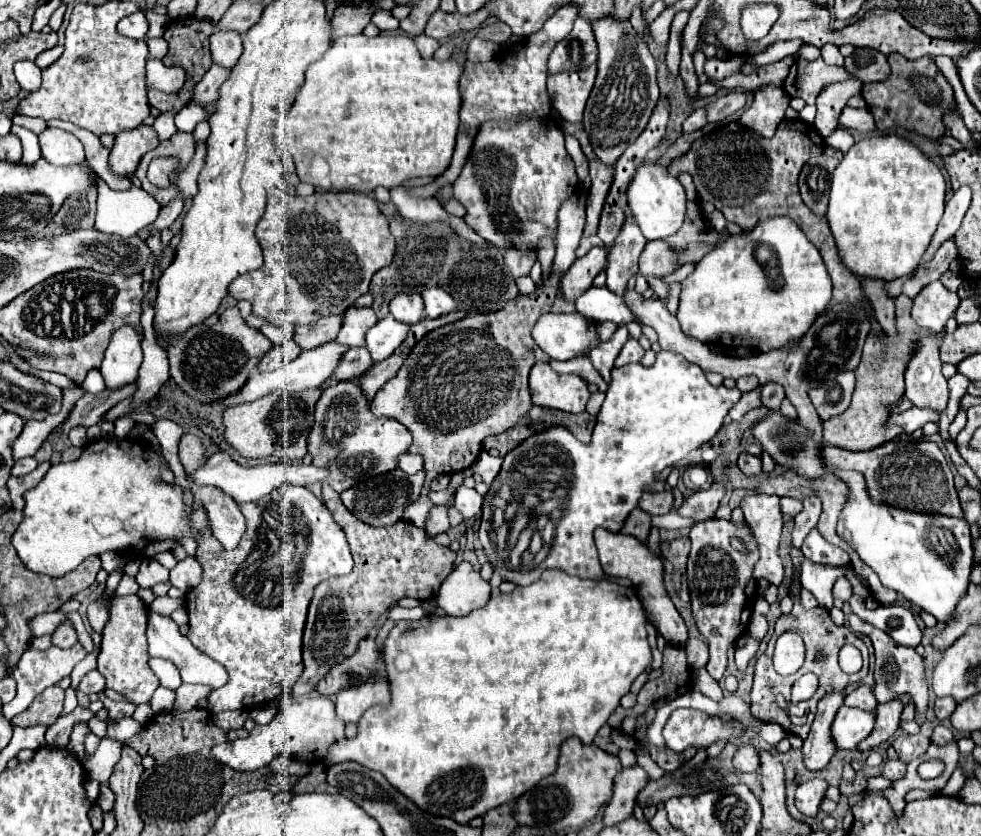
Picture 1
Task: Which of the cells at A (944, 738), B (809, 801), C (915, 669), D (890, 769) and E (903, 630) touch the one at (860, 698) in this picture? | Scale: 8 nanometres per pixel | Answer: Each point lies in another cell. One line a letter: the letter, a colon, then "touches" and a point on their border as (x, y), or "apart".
A: apart
B: apart
C: touches (875, 695)
D: apart
E: apart

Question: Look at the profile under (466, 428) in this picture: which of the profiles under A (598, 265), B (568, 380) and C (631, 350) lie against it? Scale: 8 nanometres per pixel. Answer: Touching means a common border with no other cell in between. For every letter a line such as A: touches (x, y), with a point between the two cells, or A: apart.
A: touches (559, 285)
B: touches (528, 380)
C: apart

